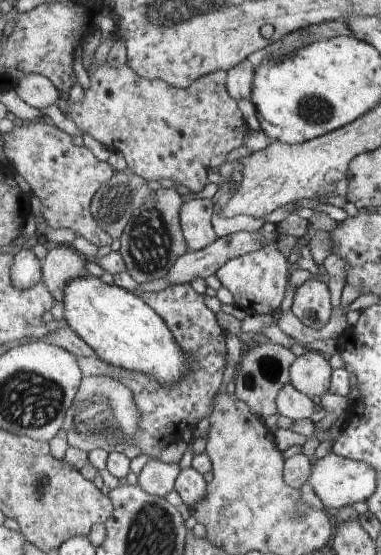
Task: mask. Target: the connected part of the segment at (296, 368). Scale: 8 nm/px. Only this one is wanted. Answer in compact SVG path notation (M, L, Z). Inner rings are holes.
M308 350L298 356L290 367L290 375L294 387L308 397L326 394L331 385L330 365L317 351Z

